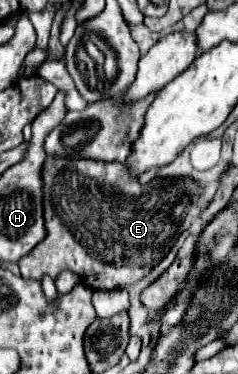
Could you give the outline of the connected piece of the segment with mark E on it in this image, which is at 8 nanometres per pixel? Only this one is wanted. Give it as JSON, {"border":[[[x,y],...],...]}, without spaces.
{"border":[[[50,154],[42,166],[44,182],[44,220],[46,238],[26,254],[18,266],[24,278],[40,280],[44,274],[56,278],[62,270],[76,272],[92,290],[124,288],[146,276],[154,264],[174,246],[178,236],[198,218],[198,198],[202,190],[190,178],[154,178],[154,182],[138,184],[136,178],[126,178],[126,170],[118,162],[64,158]]]}

